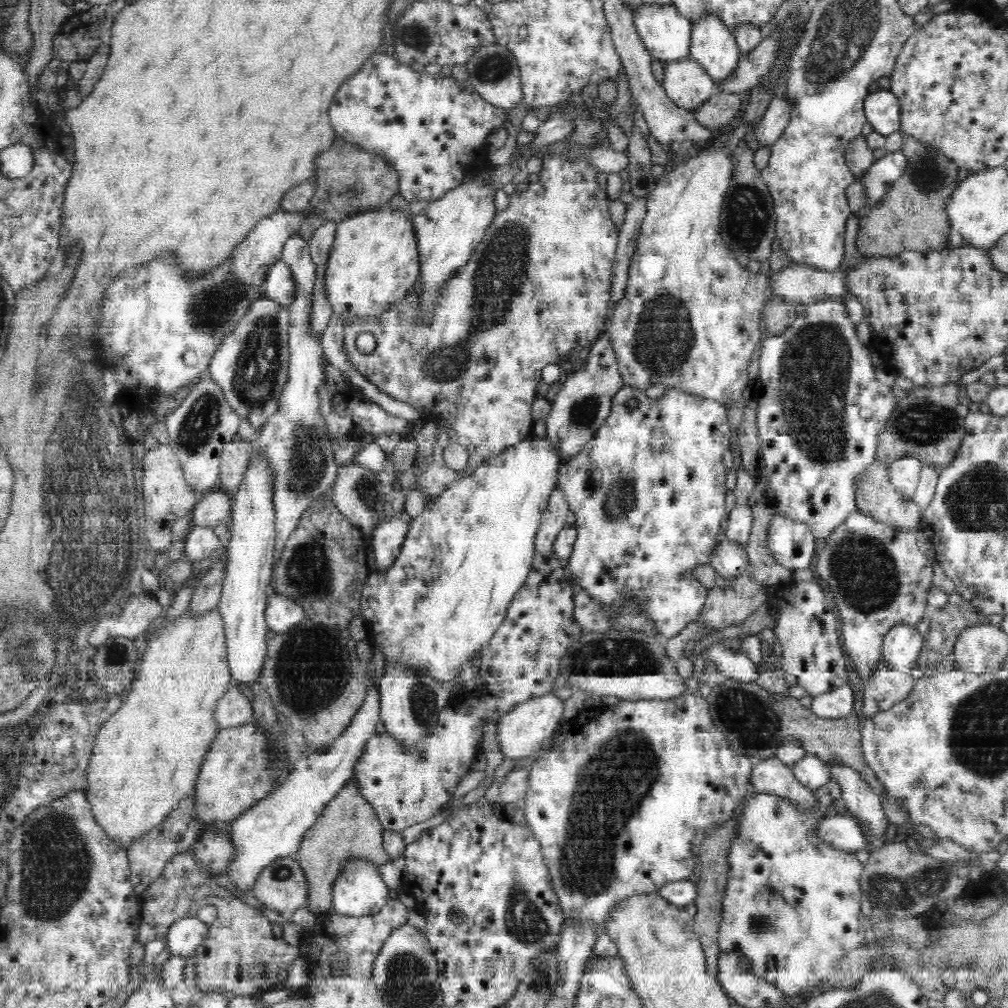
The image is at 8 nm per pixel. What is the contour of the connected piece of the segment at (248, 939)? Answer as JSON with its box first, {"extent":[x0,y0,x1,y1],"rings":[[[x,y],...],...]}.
{"extent":[140,852,301,997],"rings":[[[190,852],[174,856],[162,874],[141,894],[140,922],[150,927],[158,924],[169,927],[184,914],[197,914],[204,904],[215,904],[218,916],[208,928],[207,940],[189,957],[197,997],[212,993],[234,997],[236,994],[254,995],[272,988],[280,989],[288,964],[301,957],[298,946],[290,945],[284,939],[274,939],[270,928],[272,923],[262,912],[206,877]]]}

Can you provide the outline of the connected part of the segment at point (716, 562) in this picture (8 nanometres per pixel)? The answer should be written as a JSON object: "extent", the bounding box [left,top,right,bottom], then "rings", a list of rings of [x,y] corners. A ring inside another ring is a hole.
{"extent":[711,538,749,579],"rings":[[[726,538],[718,543],[711,556],[711,565],[724,577],[734,579],[747,575],[749,554],[746,547]]]}

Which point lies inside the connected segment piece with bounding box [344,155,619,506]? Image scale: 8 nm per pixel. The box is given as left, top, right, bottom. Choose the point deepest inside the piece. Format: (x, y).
(538, 284)

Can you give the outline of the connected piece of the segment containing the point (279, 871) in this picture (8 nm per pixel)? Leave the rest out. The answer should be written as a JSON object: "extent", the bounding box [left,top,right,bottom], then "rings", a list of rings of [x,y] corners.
{"extent":[253,855,309,915],"rings":[[[289,855],[262,869],[253,891],[264,905],[288,915],[307,906],[309,882],[295,856]]]}

